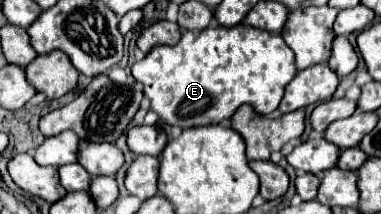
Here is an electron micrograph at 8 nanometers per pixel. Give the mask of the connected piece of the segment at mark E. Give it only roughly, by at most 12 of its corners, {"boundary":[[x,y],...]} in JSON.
{"boundary":[[183,32],[135,62],[181,128],[271,114],[297,74],[279,34]]}

